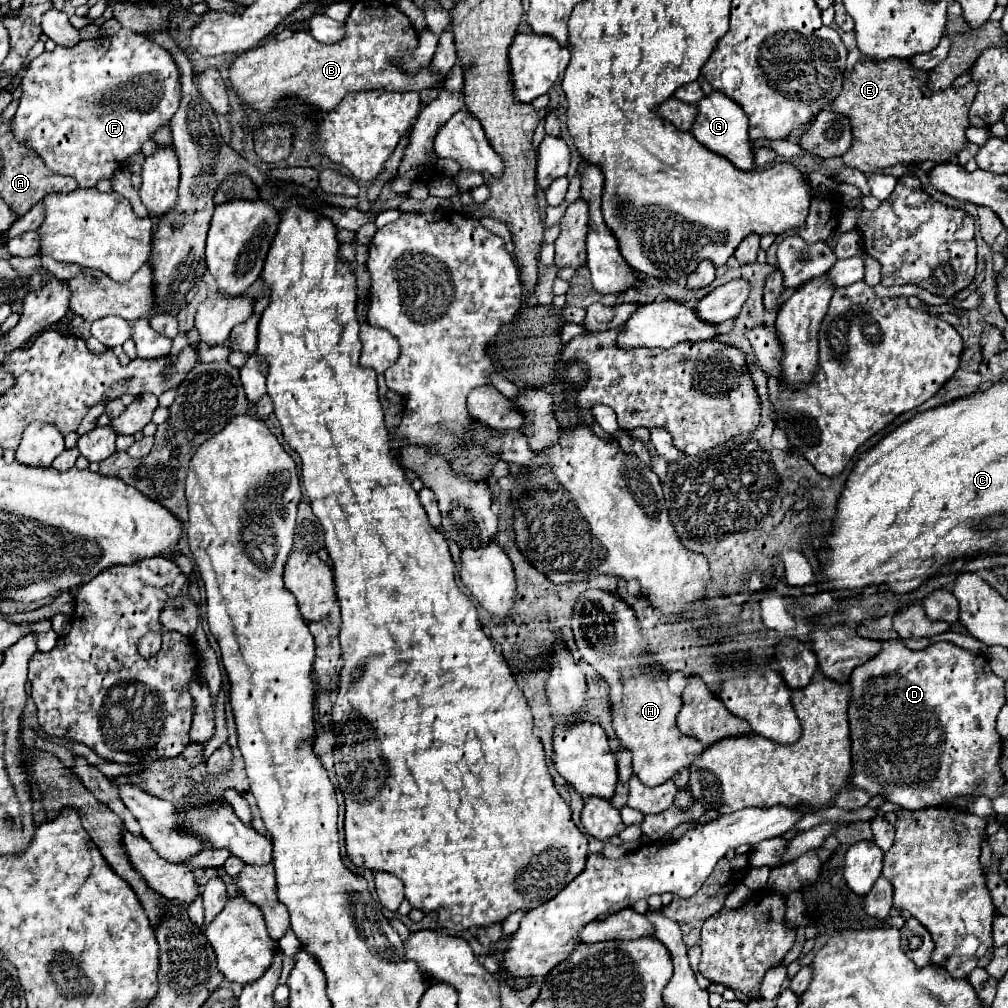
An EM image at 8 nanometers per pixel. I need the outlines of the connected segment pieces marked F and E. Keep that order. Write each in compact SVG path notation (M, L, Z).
M120 29L118 35L112 35L112 37L98 37L98 39L92 39L92 41L80 41L76 47L72 49L64 49L64 47L56 47L52 53L44 51L40 57L36 57L24 79L22 79L22 99L20 99L20 105L18 105L18 111L12 119L14 123L14 135L18 141L26 143L26 145L32 145L32 149L36 149L40 153L40 157L44 157L44 163L54 171L54 173L60 173L60 175L68 175L68 177L74 177L78 181L80 187L96 187L96 183L100 179L110 179L114 175L114 171L128 159L128 155L134 155L140 151L142 143L152 139L154 131L160 129L162 125L170 123L172 115L176 113L178 105L180 105L180 99L182 99L182 87L180 87L180 71L174 63L174 57L170 55L168 49L164 49L162 45L150 41L148 37L136 33L136 31L130 31L130 29Z
M862 59L854 65L852 73L844 79L844 87L840 95L828 105L830 111L846 115L852 125L852 147L842 155L846 167L860 169L870 175L876 169L892 167L896 163L920 163L920 161L952 161L958 151L966 145L964 131L968 129L968 109L976 95L976 83L970 81L964 87L948 87L944 91L930 91L926 87L926 71L916 71L908 61L888 59L874 61Z

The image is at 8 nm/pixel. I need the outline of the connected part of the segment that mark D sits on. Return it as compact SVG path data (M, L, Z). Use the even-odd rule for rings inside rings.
M882 641L882 653L876 655L872 661L868 661L868 663L864 663L864 665L860 665L852 671L850 687L852 687L852 699L850 699L848 717L850 717L850 735L852 735L854 773L848 781L848 787L866 789L868 793L872 793L876 797L880 795L880 797L888 799L890 803L896 803L896 805L910 809L910 811L938 807L938 805L944 805L944 803L952 805L958 797L962 797L962 793L968 797L968 805L962 807L962 809L970 811L978 797L986 795L986 797L994 799L996 795L1000 795L1004 775L1002 775L1002 769L1000 769L1002 737L996 733L996 717L998 717L998 713L1004 705L1004 681L992 673L990 663L984 655L966 651L966 649L962 649L954 643L948 643L948 641L940 641L936 645L930 645L928 649L922 649L922 651L912 651L900 641Z

